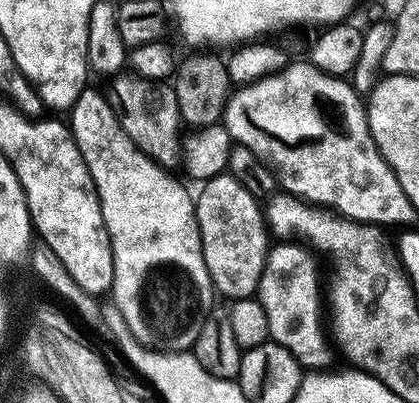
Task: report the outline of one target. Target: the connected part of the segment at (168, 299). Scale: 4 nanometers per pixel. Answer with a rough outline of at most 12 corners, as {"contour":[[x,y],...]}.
{"contour":[[93,87],[68,113],[143,349],[193,350],[216,290],[195,198]]}

